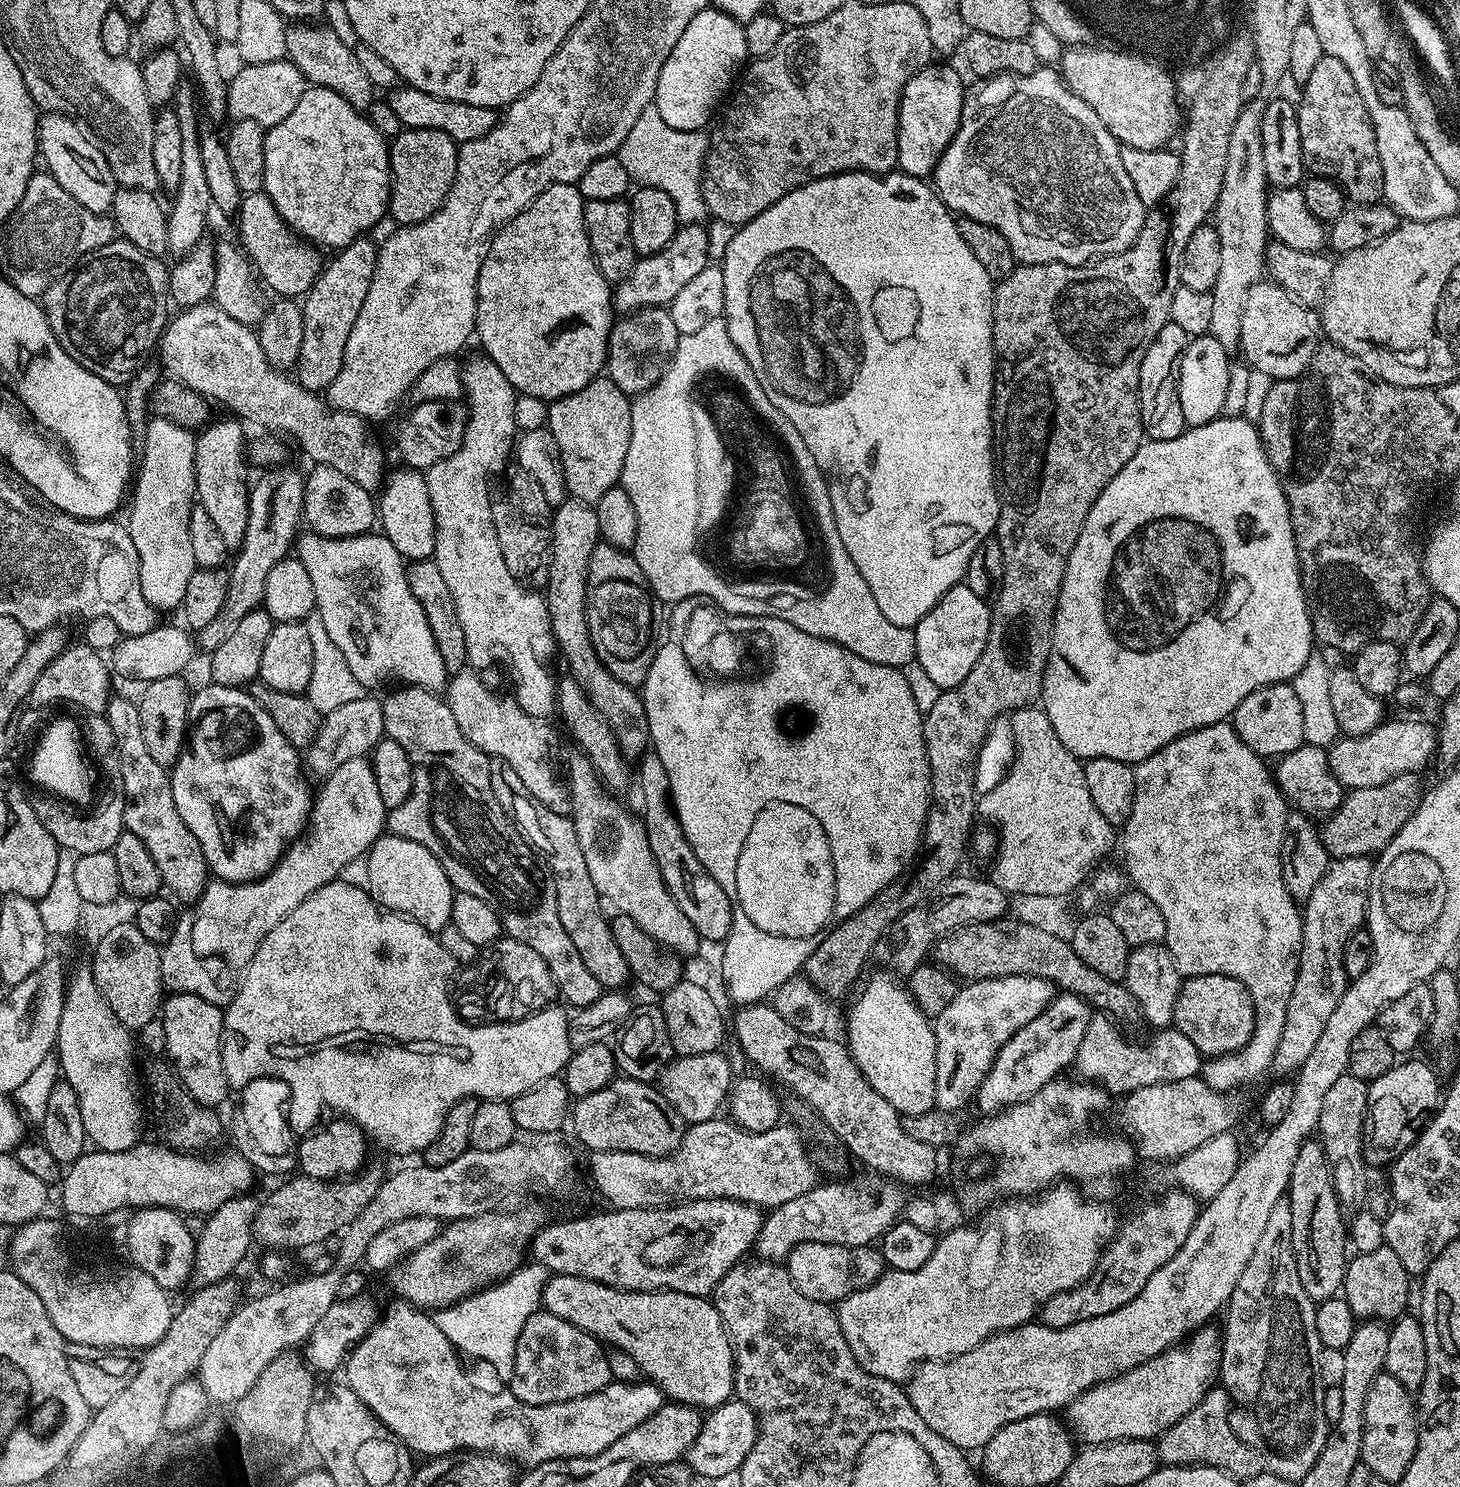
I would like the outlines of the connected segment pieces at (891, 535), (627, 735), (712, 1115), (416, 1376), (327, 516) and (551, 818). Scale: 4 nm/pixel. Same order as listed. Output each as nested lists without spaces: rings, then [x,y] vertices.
[[[893,170],[887,174],[873,174],[870,172],[839,172],[837,176],[827,176],[821,180],[815,180],[809,184],[803,184],[800,188],[795,188],[790,194],[786,194],[774,206],[770,206],[758,218],[751,220],[749,224],[739,225],[735,229],[732,241],[728,244],[728,249],[724,252],[724,315],[722,317],[725,324],[728,325],[728,333],[742,350],[746,362],[750,362],[750,370],[754,370],[754,378],[766,390],[766,398],[782,410],[786,418],[802,434],[802,442],[814,454],[814,462],[822,470],[824,479],[828,481],[828,493],[830,494],[830,506],[834,510],[834,522],[838,526],[838,538],[842,538],[842,546],[846,546],[846,554],[854,558],[854,566],[858,566],[858,574],[866,578],[866,586],[870,586],[870,594],[874,594],[874,602],[878,602],[882,614],[886,614],[889,622],[894,622],[894,626],[899,628],[915,629],[916,623],[951,590],[953,586],[961,583],[964,579],[964,571],[968,568],[970,558],[974,550],[985,538],[993,535],[996,530],[996,520],[1000,517],[1000,493],[998,491],[998,476],[994,471],[994,449],[992,447],[992,390],[994,387],[994,349],[992,346],[992,297],[994,295],[994,281],[988,277],[986,270],[970,254],[970,246],[962,242],[962,234],[958,234],[958,226],[953,213],[949,212],[948,207],[941,202],[936,195],[933,185],[925,182],[918,176],[905,176],[899,170]]]
[[[564,498],[559,505],[555,505],[552,513],[552,557],[548,563],[548,582],[546,585],[546,599],[548,601],[548,613],[552,623],[552,636],[556,640],[559,655],[568,659],[568,668],[571,675],[579,682],[581,688],[587,692],[592,700],[592,705],[600,711],[608,727],[616,736],[616,744],[620,747],[620,753],[625,761],[632,762],[649,751],[648,719],[644,713],[643,699],[638,695],[637,689],[626,686],[606,670],[606,666],[596,657],[596,647],[590,638],[588,629],[588,603],[586,602],[586,582],[588,581],[588,567],[590,566],[590,554],[597,544],[601,543],[600,523],[596,517],[595,507],[584,504],[580,500]]]
[[[723,1051],[676,1056],[662,1069],[658,1077],[660,1093],[678,1110],[678,1114],[688,1124],[697,1124],[717,1119],[719,1108],[725,1107],[734,1083],[732,1064],[723,1056]]]
[[[396,1298],[393,1301],[385,1312],[383,1309],[382,1315],[363,1340],[349,1352],[342,1372],[348,1375],[347,1385],[384,1428],[404,1448],[406,1446],[421,1452],[421,1457],[443,1456],[457,1450],[486,1452],[502,1456],[517,1465],[524,1464],[525,1469],[530,1469],[551,1460],[593,1456],[606,1450],[610,1442],[618,1442],[622,1434],[630,1434],[634,1426],[646,1422],[646,1418],[653,1416],[666,1403],[664,1393],[651,1382],[610,1382],[594,1394],[542,1406],[522,1402],[510,1390],[483,1392],[464,1373],[464,1368],[460,1365],[461,1357],[442,1334],[442,1330],[438,1330],[435,1319],[407,1300]]]
[[[320,462],[313,465],[312,468],[311,471],[307,471],[304,482],[302,516],[306,524],[309,524],[307,527],[320,536],[333,536],[335,540],[343,536],[363,536],[371,533],[378,520],[378,508],[373,495],[363,490],[356,482],[346,477],[346,474],[342,474],[340,470],[334,469],[329,464]]]
[[[491,757],[490,786],[494,790],[494,798],[498,798],[498,806],[502,806],[520,832],[520,837],[546,865],[554,882],[558,918],[562,918],[562,926],[566,926],[566,934],[570,934],[570,942],[574,942],[586,970],[598,978],[601,989],[623,989],[624,983],[630,980],[627,962],[611,933],[609,917],[604,917],[600,909],[602,897],[594,886],[594,878],[590,878],[590,866],[586,866],[586,854],[582,854],[571,819],[563,811],[538,802],[534,794],[526,790],[526,782],[518,778],[518,770],[514,770],[506,758]]]

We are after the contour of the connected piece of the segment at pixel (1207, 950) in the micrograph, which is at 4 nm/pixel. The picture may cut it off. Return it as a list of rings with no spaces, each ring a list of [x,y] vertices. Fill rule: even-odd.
[[[1221,722],[1199,728],[1193,732],[1182,734],[1174,738],[1162,750],[1150,754],[1150,758],[1135,765],[1136,793],[1134,794],[1134,810],[1130,810],[1130,818],[1122,829],[1122,844],[1124,840],[1124,864],[1126,876],[1134,883],[1135,891],[1146,894],[1158,910],[1162,910],[1162,919],[1166,921],[1166,934],[1163,943],[1169,954],[1174,958],[1174,966],[1180,971],[1181,977],[1205,976],[1206,974],[1222,974],[1242,982],[1252,999],[1256,1011],[1254,1034],[1250,1034],[1250,1042],[1242,1046],[1240,1052],[1233,1052],[1231,1056],[1217,1056],[1209,1059],[1202,1068],[1202,1078],[1215,1092],[1231,1093],[1231,1088],[1240,1088],[1243,1084],[1252,1084],[1265,1071],[1272,1067],[1272,1059],[1278,1050],[1278,1042],[1282,1039],[1282,1028],[1286,1026],[1286,1006],[1290,1006],[1290,994],[1294,990],[1296,971],[1300,965],[1300,947],[1302,946],[1302,919],[1301,909],[1297,901],[1292,899],[1286,890],[1284,881],[1284,862],[1282,859],[1282,845],[1284,834],[1288,830],[1288,814],[1290,805],[1280,793],[1273,773],[1267,768],[1265,757],[1259,756],[1236,733],[1231,723]]]

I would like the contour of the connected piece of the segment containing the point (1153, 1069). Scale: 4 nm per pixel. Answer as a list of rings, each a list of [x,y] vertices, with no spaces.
[[[1094,1014],[1086,1026],[1086,1034],[1082,1038],[1082,1046],[1078,1046],[1078,1054],[1074,1068],[1081,1072],[1083,1079],[1095,1082],[1109,1094],[1127,1094],[1142,1086],[1154,1086],[1162,1082],[1178,1082],[1182,1078],[1197,1075],[1202,1068],[1200,1051],[1175,1026],[1159,1029],[1156,1037],[1145,1048],[1131,1044],[1116,1028],[1107,1015]]]

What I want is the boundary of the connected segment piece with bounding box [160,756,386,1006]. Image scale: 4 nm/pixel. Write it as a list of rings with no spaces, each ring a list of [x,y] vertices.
[[[359,756],[350,758],[350,762],[342,762],[323,781],[324,789],[318,792],[312,805],[310,825],[312,833],[308,837],[289,843],[283,856],[265,876],[257,880],[248,880],[245,884],[231,884],[228,880],[209,879],[204,893],[187,905],[188,908],[179,913],[174,934],[167,944],[163,945],[160,953],[162,966],[162,982],[169,993],[181,992],[194,994],[198,998],[206,998],[206,1002],[228,1005],[236,996],[240,987],[240,978],[244,969],[254,958],[262,938],[290,914],[310,894],[314,894],[322,886],[332,883],[341,875],[340,872],[347,864],[363,857],[372,843],[380,839],[386,828],[386,809],[382,802],[382,794],[378,794],[378,782],[374,782],[374,770],[371,759]]]

